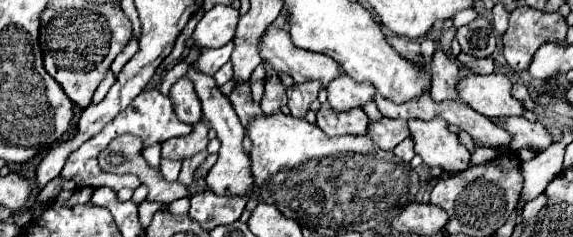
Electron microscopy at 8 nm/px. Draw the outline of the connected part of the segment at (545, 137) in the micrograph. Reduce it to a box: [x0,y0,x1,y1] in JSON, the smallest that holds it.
[493,117,553,153]

